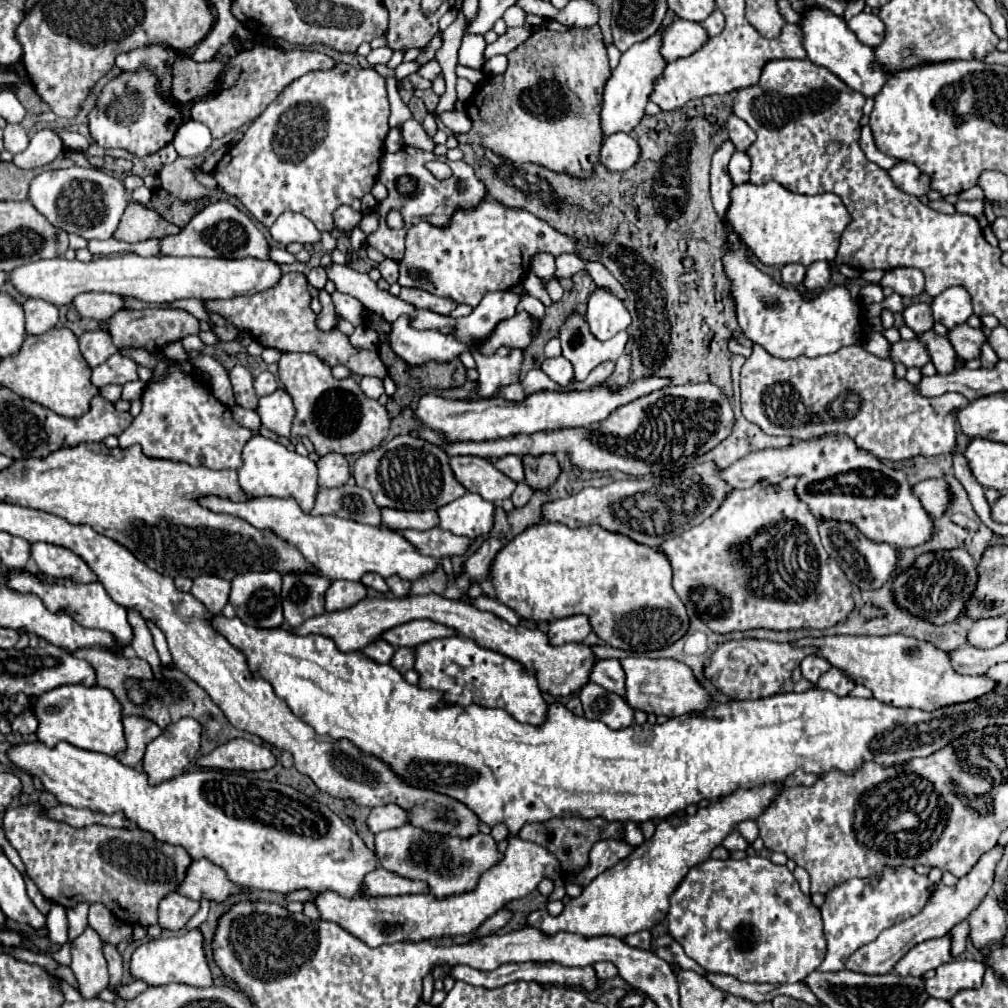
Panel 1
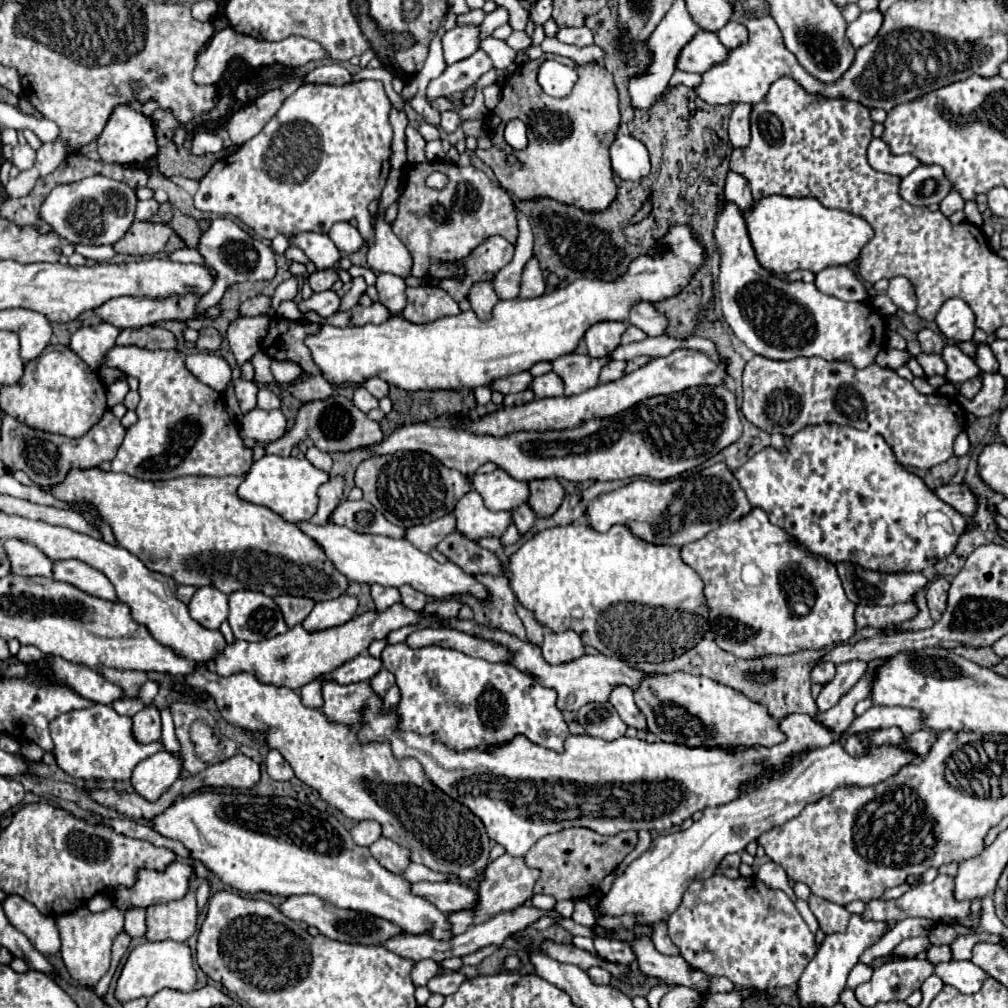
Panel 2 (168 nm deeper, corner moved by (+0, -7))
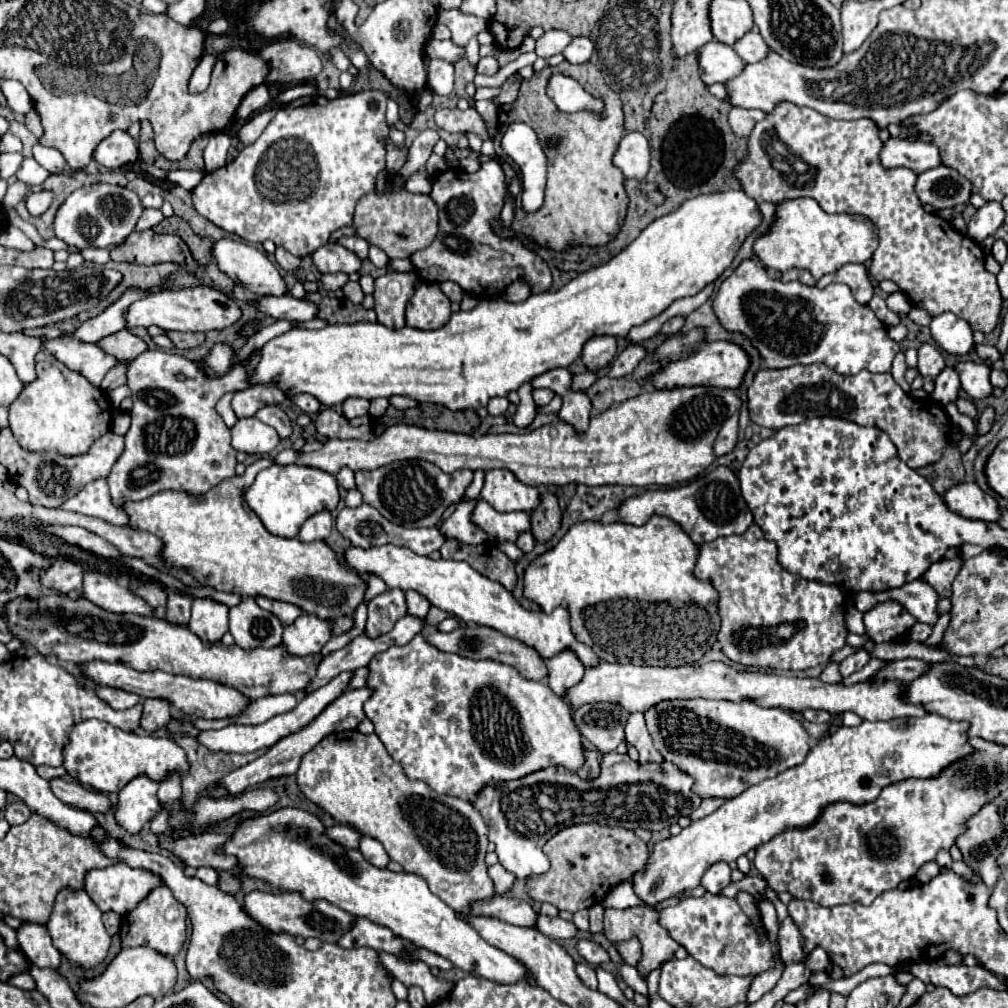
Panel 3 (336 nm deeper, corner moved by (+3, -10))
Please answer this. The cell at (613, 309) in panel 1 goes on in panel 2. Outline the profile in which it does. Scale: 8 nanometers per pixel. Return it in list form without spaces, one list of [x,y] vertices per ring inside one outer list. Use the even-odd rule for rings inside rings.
[[[599,322],[593,324],[587,334],[585,334],[585,344],[589,350],[591,358],[605,358],[607,354],[611,354],[621,340],[621,334],[625,332],[625,324],[623,322]]]

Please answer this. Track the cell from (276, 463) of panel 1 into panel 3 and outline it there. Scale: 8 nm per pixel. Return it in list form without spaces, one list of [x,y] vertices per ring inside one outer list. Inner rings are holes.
[[[294,463],[294,465],[272,465],[260,471],[254,483],[250,485],[250,489],[244,493],[244,499],[272,535],[296,537],[300,525],[312,513],[320,509],[334,511],[340,495],[338,495],[338,483],[334,475],[320,471],[316,467]]]

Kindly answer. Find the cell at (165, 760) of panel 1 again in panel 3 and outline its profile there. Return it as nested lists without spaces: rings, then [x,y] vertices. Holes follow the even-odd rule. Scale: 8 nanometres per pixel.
[[[138,775],[132,779],[118,795],[116,805],[116,819],[118,823],[128,829],[130,833],[140,831],[144,823],[148,823],[160,809],[158,791],[160,783],[154,779],[148,779],[148,775]]]

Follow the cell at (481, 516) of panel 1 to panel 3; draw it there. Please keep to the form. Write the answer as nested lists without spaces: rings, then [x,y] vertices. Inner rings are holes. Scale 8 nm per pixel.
[[[478,499],[472,511],[472,523],[496,541],[516,541],[522,531],[530,529],[530,515],[520,511],[498,513],[484,499]]]

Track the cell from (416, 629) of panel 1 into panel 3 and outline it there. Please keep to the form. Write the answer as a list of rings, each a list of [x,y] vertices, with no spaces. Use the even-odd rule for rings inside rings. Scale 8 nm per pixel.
[[[458,627],[450,633],[442,633],[442,631],[428,631],[426,637],[424,637],[428,643],[432,643],[434,647],[438,647],[440,651],[446,651],[446,653],[456,653],[456,655],[462,655],[462,657],[470,657],[470,659],[490,659],[490,661],[498,661],[498,663],[504,663],[504,665],[510,665],[512,669],[520,671],[520,675],[524,675],[526,679],[544,679],[548,669],[542,661],[542,657],[528,645],[496,631],[496,629],[490,629],[490,627]]]

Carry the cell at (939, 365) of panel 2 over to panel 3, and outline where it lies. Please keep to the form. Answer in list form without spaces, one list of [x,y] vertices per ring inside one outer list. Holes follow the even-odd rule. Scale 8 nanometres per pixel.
[[[944,367],[940,371],[940,375],[934,379],[936,387],[934,387],[934,399],[940,403],[950,403],[958,399],[958,389],[960,389],[960,379],[956,375],[956,371],[952,367]]]

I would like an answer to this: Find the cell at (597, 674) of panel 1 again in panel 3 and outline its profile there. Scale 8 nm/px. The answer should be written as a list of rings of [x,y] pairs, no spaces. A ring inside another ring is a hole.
[[[628,713],[628,719],[626,719],[626,741],[632,743],[638,753],[640,753],[640,763],[646,763],[646,761],[662,761],[662,755],[654,749],[654,743],[652,743],[652,737],[646,729],[646,723],[644,723],[644,715],[642,713]]]

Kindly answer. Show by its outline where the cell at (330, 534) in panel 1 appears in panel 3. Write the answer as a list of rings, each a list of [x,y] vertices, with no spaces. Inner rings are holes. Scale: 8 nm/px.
[[[350,545],[344,553],[346,565],[362,575],[378,575],[388,587],[398,587],[402,591],[414,589],[420,595],[424,595],[432,605],[464,619],[466,623],[476,623],[484,627],[492,627],[504,635],[510,635],[514,639],[520,639],[528,647],[536,649],[540,657],[552,657],[564,647],[570,647],[576,651],[580,661],[584,665],[596,665],[598,657],[596,653],[580,643],[574,633],[570,631],[568,611],[564,607],[554,609],[550,615],[542,611],[526,611],[520,607],[520,603],[508,593],[500,583],[490,581],[482,577],[478,571],[474,571],[464,561],[432,561],[430,557],[420,557],[414,551],[408,551],[406,547],[396,545],[380,545],[362,549],[356,545]]]

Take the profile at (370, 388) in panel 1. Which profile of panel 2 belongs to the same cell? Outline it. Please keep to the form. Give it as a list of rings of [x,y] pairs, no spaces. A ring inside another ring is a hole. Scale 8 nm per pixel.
[[[359,386],[359,388],[355,388],[353,404],[355,404],[361,412],[369,412],[369,410],[377,408],[377,398],[375,398],[375,396],[371,396],[363,386]]]

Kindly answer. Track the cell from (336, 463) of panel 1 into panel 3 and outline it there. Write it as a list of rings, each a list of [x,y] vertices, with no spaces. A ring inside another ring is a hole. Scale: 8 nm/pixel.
[[[328,509],[324,511],[318,511],[314,515],[310,515],[300,533],[298,533],[298,539],[300,541],[316,541],[316,539],[326,539],[330,535],[330,529],[332,529],[332,515]]]

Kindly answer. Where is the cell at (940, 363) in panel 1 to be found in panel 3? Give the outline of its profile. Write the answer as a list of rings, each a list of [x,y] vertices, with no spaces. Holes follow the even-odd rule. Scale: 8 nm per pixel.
[[[960,361],[954,365],[962,389],[972,397],[972,399],[980,399],[980,397],[988,397],[992,393],[992,385],[988,379],[990,367],[984,363],[974,363],[974,361]]]

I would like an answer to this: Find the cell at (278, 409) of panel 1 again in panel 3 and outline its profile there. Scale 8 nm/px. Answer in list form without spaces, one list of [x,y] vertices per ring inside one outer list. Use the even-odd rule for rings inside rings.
[[[256,417],[238,419],[238,423],[232,427],[232,447],[236,451],[266,455],[274,451],[278,441],[280,437],[276,435],[276,429],[260,423]]]

